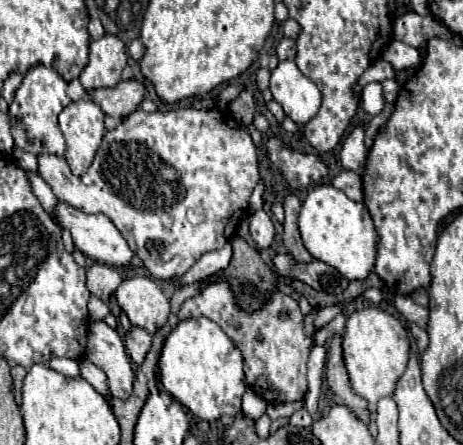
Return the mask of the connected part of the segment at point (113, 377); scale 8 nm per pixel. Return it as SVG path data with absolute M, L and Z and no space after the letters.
M104 321L90 323L86 359L106 371L112 397L128 399L132 395L134 371L124 341Z

